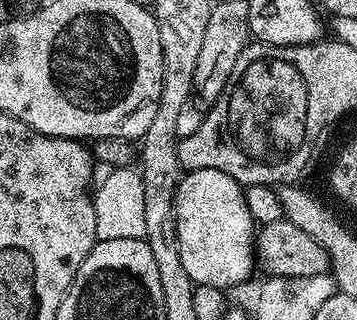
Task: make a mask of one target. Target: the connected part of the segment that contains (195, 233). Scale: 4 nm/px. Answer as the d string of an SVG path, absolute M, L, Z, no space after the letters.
M191 169L173 194L179 258L194 286L228 290L255 273L255 222L247 211L244 190L231 175L214 169Z

